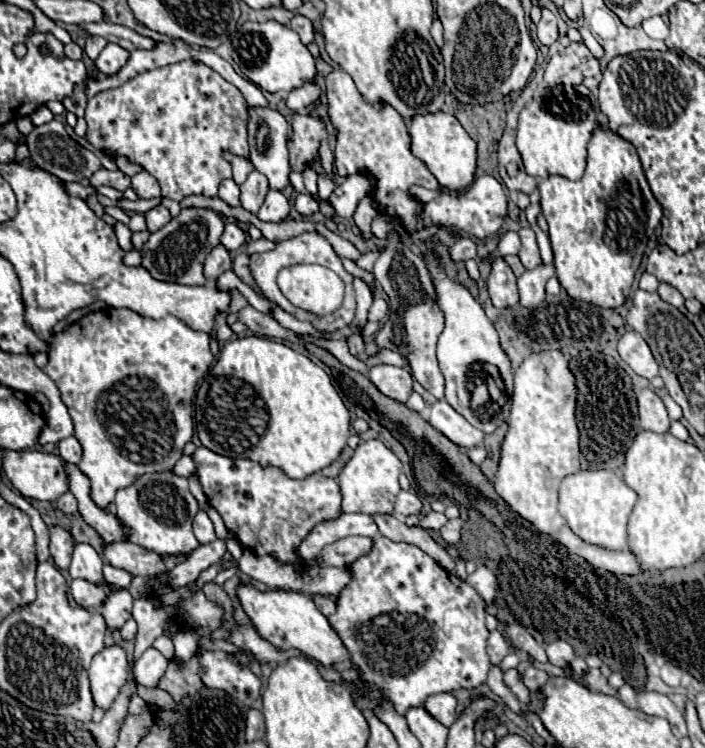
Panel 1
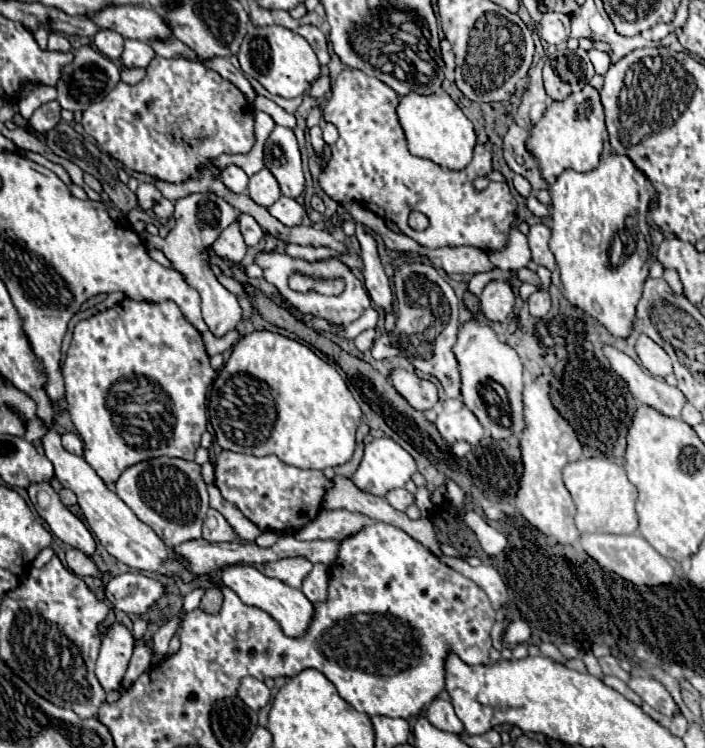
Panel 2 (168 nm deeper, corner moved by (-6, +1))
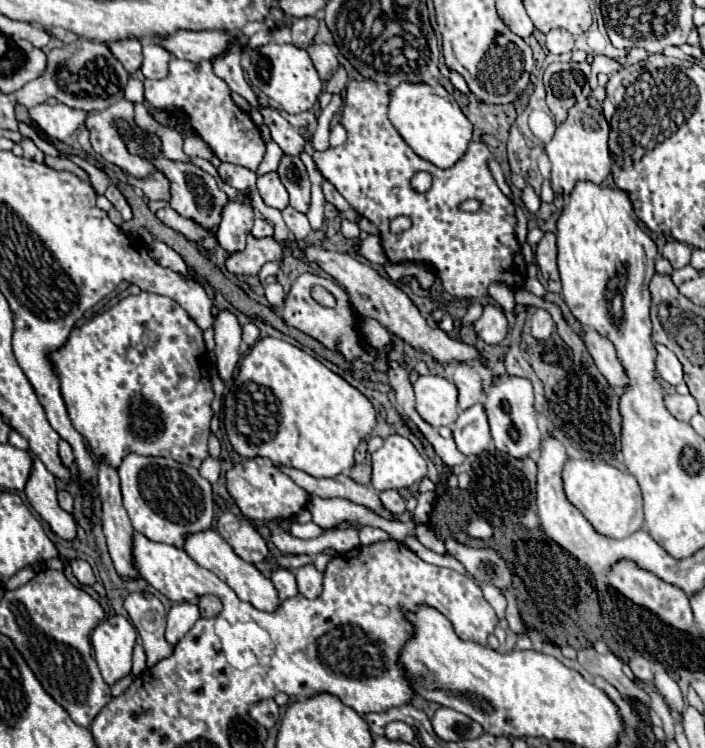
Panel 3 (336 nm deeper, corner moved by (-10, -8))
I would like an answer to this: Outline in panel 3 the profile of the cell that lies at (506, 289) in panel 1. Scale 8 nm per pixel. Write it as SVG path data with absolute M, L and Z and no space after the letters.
M487 304L481 318L475 322L477 336L487 344L499 344L507 336L507 330L509 322L505 318L505 312L495 304Z

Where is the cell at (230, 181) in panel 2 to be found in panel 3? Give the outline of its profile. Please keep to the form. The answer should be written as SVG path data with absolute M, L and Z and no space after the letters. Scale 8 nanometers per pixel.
M221 164L217 168L219 176L223 178L223 182L227 182L229 186L237 188L237 190L249 190L255 186L255 172L243 168L243 166L235 166L235 164Z

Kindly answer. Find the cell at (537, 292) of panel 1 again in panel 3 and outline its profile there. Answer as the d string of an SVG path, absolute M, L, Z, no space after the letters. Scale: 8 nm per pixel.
M537 308L533 318L531 318L531 334L537 338L537 340L545 340L549 338L553 332L553 320L551 320L551 314L543 308Z

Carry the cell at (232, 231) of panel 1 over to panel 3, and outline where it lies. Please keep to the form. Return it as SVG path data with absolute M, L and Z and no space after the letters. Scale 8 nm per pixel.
M257 216L255 222L253 222L251 234L253 234L255 238L269 238L269 236L273 236L273 226L271 226L263 216Z

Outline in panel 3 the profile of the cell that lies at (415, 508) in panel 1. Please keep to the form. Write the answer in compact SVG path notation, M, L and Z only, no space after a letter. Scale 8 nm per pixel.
M385 490L385 492L379 494L379 498L381 498L381 502L383 502L393 514L403 514L403 512L407 512L405 500L403 500L403 496L401 496L397 490Z

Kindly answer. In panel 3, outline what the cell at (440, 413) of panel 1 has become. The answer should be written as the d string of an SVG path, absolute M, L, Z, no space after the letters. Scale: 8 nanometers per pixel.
M475 404L459 414L459 418L451 426L453 440L457 450L465 456L481 454L491 444L489 424L485 418L485 410L481 404Z

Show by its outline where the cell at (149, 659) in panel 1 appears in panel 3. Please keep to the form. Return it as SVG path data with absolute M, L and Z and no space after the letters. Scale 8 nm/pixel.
M191 602L175 604L169 610L169 616L167 616L167 632L165 632L167 642L171 646L175 646L191 630L191 626L197 620L199 620L199 608L197 608L197 604L191 604Z

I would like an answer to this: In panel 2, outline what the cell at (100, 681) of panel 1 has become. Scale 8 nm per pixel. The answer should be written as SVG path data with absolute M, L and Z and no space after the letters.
M115 621L103 631L95 675L105 691L113 691L121 687L133 647L135 647L135 639L123 623Z

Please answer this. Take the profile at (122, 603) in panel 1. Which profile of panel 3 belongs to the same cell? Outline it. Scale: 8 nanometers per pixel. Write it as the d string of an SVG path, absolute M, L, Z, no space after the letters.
M39 458L33 460L33 470L25 486L25 494L29 504L35 508L35 512L51 526L51 530L59 538L63 540L77 538L77 524L73 516L65 512L57 502L55 476L43 466L43 462L39 462Z

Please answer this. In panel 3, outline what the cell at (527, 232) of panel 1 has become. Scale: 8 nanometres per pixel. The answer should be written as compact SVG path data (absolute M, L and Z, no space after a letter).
M545 232L541 242L537 244L535 250L535 260L537 266L541 270L541 274L549 280L559 280L559 272L557 272L557 246L555 246L555 234L553 232Z

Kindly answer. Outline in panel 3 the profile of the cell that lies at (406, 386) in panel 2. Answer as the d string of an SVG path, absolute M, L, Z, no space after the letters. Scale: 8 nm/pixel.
M419 376L413 384L415 388L415 408L419 416L433 428L449 426L457 420L457 388L453 382L439 376Z

